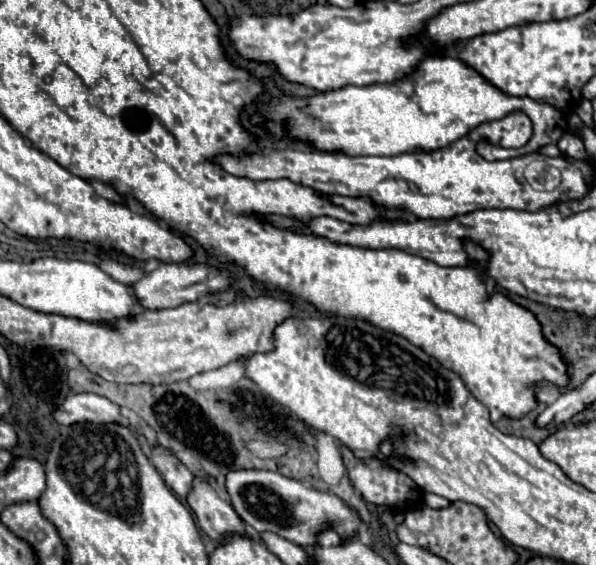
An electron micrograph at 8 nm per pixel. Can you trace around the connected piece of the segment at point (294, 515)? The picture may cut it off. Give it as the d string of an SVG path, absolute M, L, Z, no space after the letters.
M264 469L228 471L226 491L230 495L234 511L240 515L244 523L254 527L258 533L272 531L302 547L312 547L316 531L322 531L324 527L332 527L340 531L340 535L344 537L354 535L360 527L360 517L342 499L328 493L320 493L316 489L308 489L300 481L284 477L274 471Z

